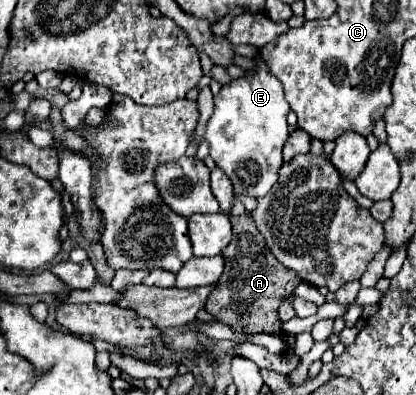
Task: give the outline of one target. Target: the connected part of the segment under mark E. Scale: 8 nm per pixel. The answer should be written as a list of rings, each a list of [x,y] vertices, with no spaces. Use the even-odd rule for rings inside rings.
[[[258,57],[260,67],[248,71],[246,77],[232,81],[230,85],[224,85],[222,91],[214,97],[214,113],[208,121],[206,139],[210,143],[210,157],[216,161],[216,165],[228,175],[232,181],[236,195],[248,195],[248,197],[262,197],[270,191],[270,187],[278,181],[278,169],[282,167],[282,147],[288,139],[288,123],[286,115],[290,111],[288,101],[284,99],[282,83],[268,73],[268,67]]]

